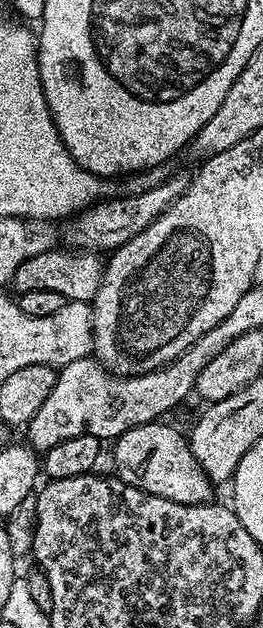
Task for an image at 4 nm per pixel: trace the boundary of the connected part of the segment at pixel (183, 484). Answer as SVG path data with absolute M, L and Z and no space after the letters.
M166 420L140 424L128 432L124 432L120 437L113 439L114 446L114 470L118 481L140 488L149 494L155 494L161 498L167 498L180 504L200 504L201 502L211 501L215 497L215 487L208 477L200 468L196 456L192 456L187 435L182 434L174 426L169 426Z

